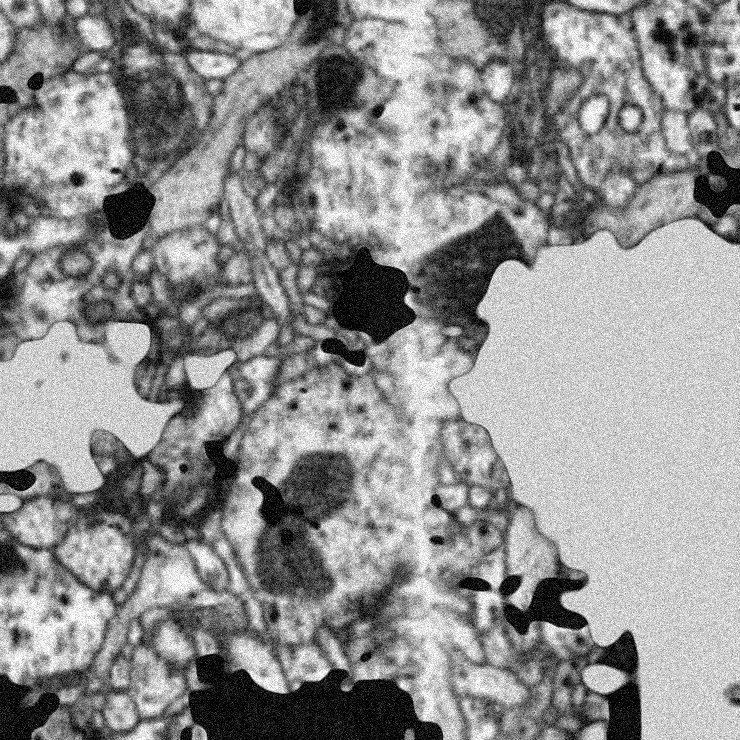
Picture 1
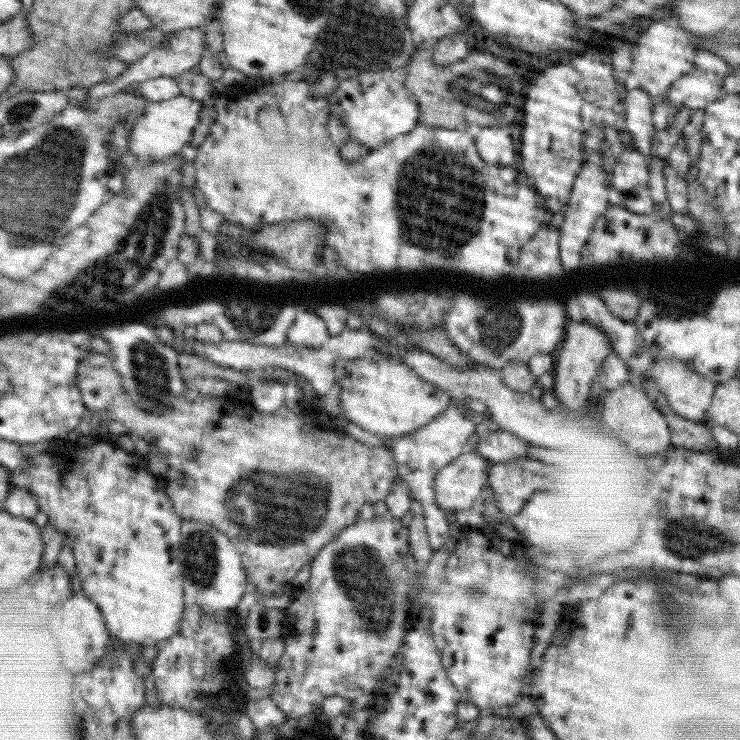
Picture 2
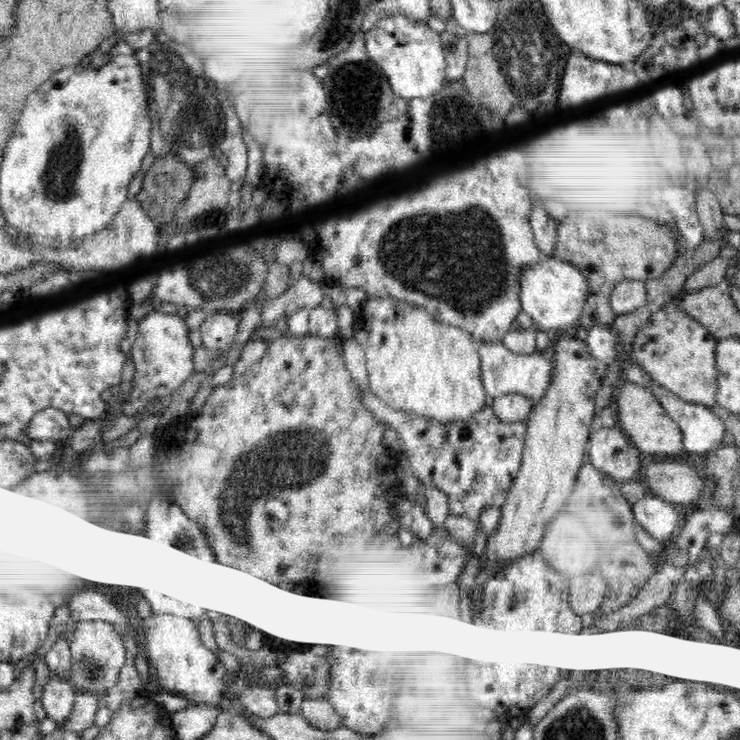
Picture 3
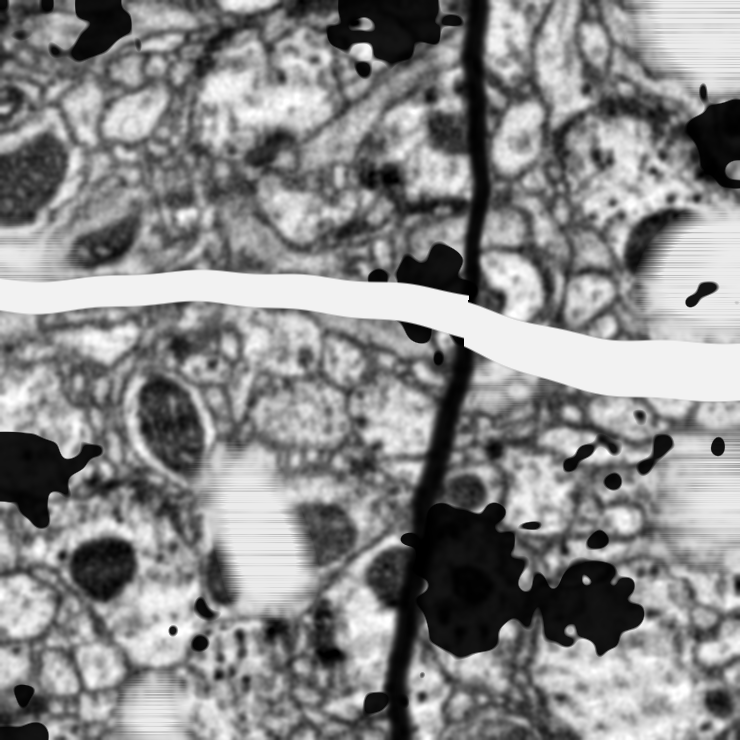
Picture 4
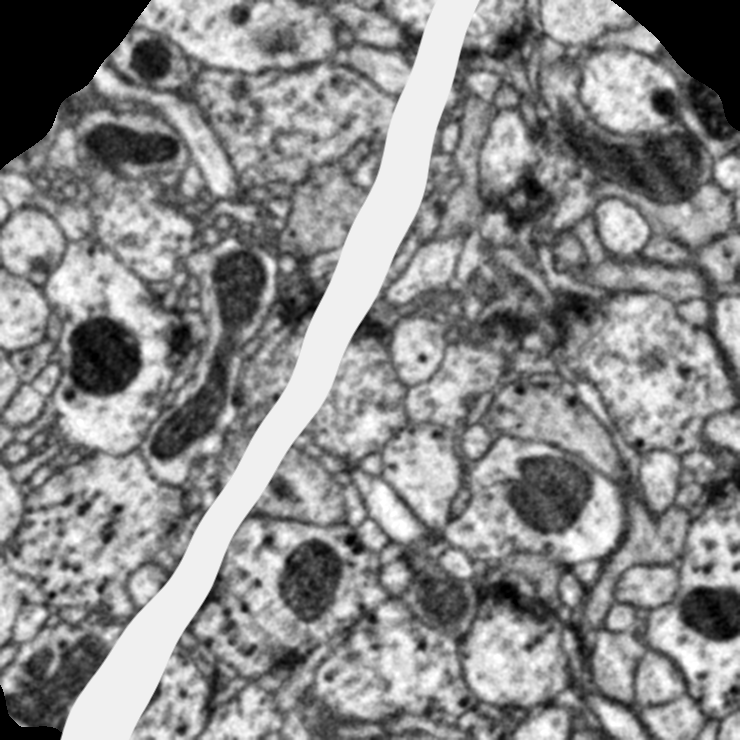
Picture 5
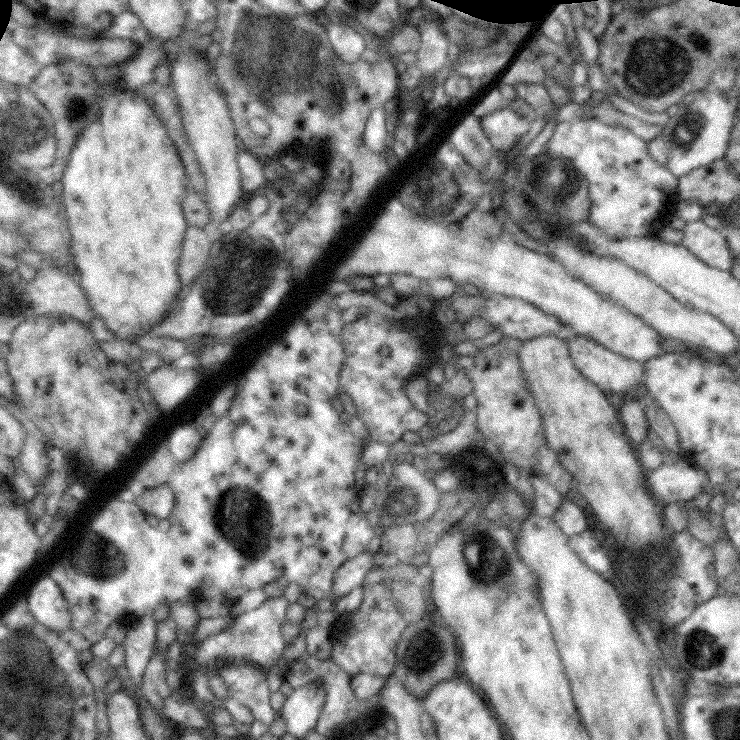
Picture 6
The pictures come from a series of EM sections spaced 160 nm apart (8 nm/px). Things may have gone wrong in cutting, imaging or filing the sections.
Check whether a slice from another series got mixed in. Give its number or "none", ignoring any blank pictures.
6

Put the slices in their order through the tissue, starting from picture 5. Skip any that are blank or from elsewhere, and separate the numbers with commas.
5, 4, 2, 3, 1

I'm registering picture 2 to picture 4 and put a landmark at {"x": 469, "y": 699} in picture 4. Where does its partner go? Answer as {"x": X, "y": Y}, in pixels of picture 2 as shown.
{"x": 466, "y": 711}

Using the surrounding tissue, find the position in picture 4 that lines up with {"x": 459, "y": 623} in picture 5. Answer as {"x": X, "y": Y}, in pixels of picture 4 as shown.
{"x": 477, "y": 498}

